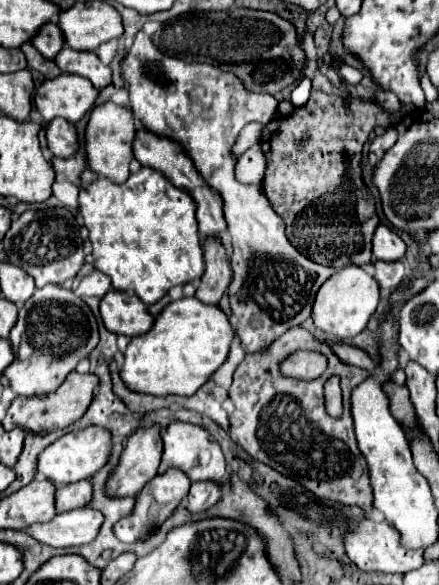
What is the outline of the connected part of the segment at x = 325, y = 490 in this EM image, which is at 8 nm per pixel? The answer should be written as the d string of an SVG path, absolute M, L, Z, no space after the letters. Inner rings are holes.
M302 326L290 328L268 348L268 354L248 354L236 368L230 386L230 400L234 402L234 412L230 414L230 438L254 460L260 460L296 480L318 498L358 506L370 514L374 508L374 496L368 478L368 464L358 450L350 414L350 392L368 376L368 370L344 364L326 344L320 344ZM296 350L314 350L324 354L328 358L328 370L314 380L284 376L280 364ZM332 376L340 378L344 392L342 418L332 418L324 410L324 384Z

